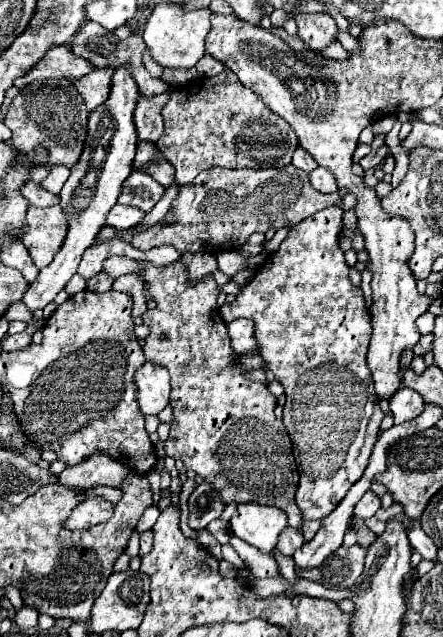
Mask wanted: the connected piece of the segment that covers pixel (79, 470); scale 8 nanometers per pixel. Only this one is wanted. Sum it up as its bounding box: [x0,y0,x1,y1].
[59,452,129,488]

